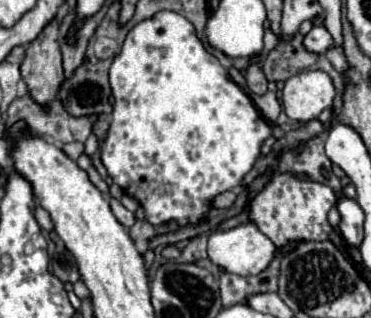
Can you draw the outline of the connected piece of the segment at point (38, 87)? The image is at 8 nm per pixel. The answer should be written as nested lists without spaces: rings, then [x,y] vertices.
[[[53,18],[41,34],[27,46],[21,62],[21,76],[29,86],[31,96],[45,104],[57,98],[59,86],[63,84],[61,52],[59,52],[59,22]]]

